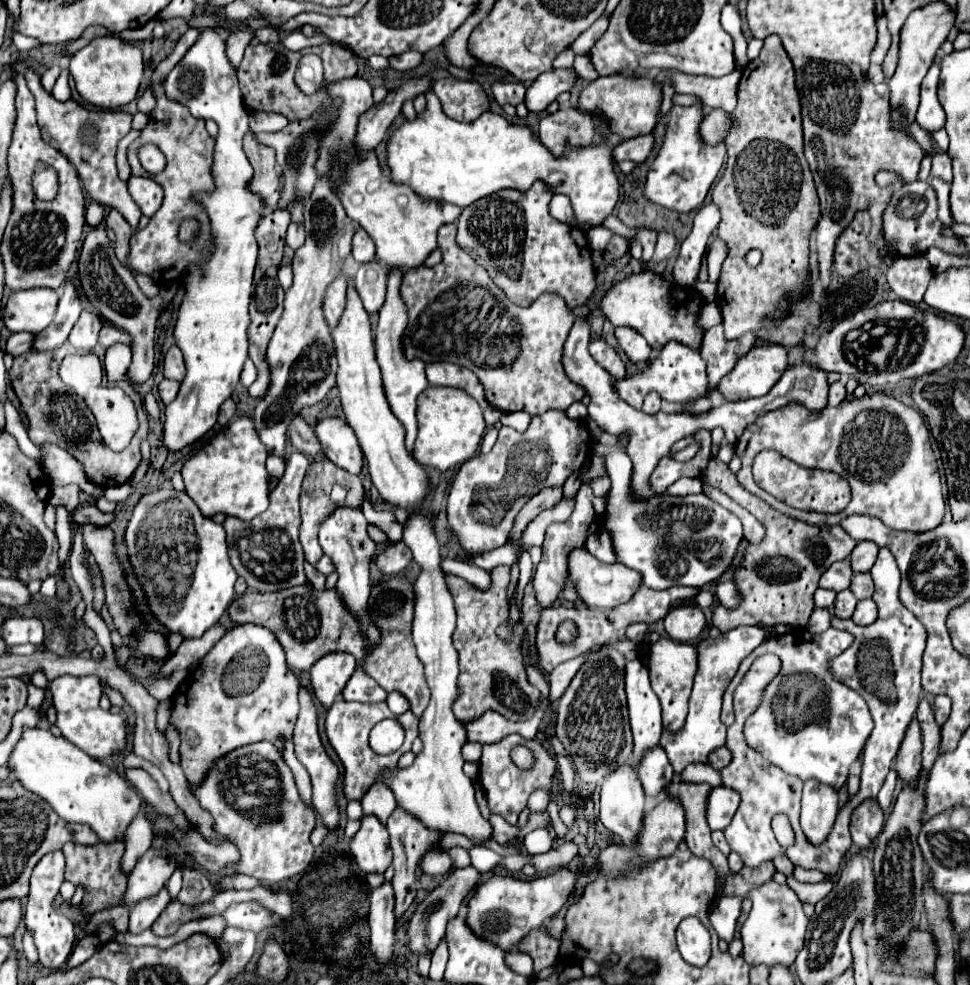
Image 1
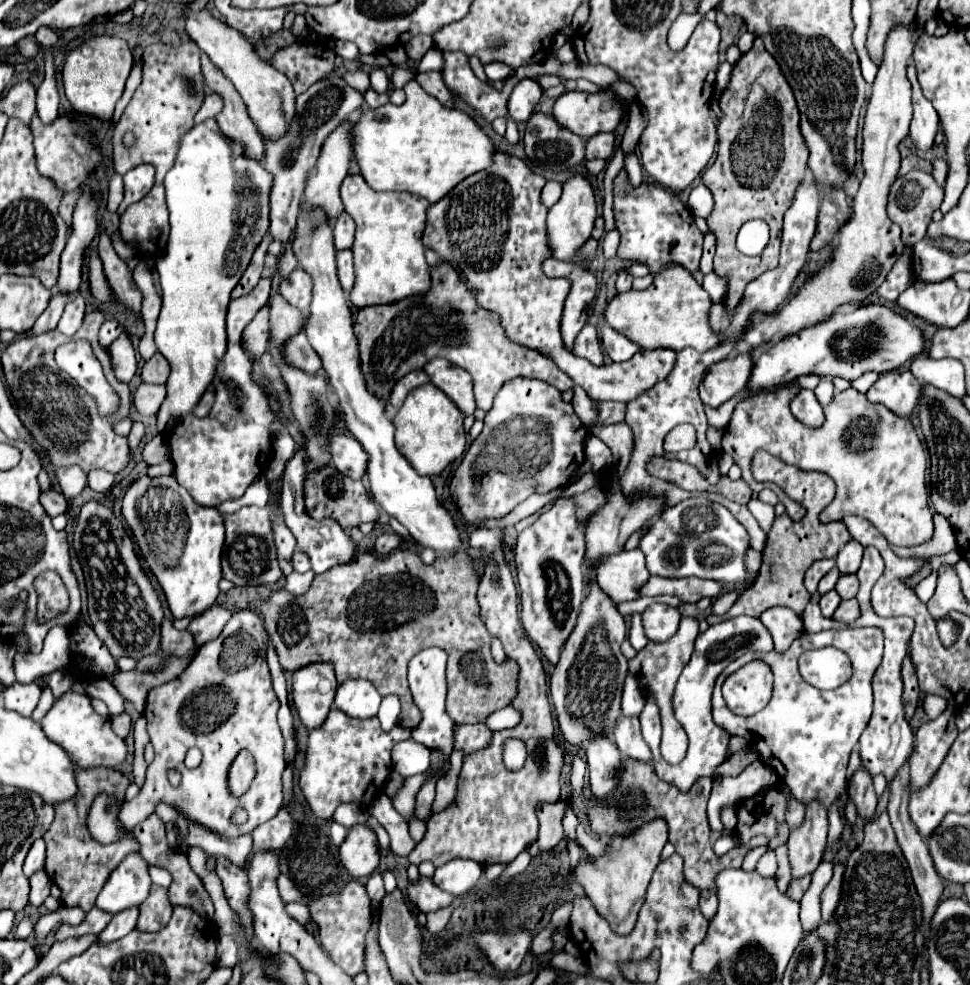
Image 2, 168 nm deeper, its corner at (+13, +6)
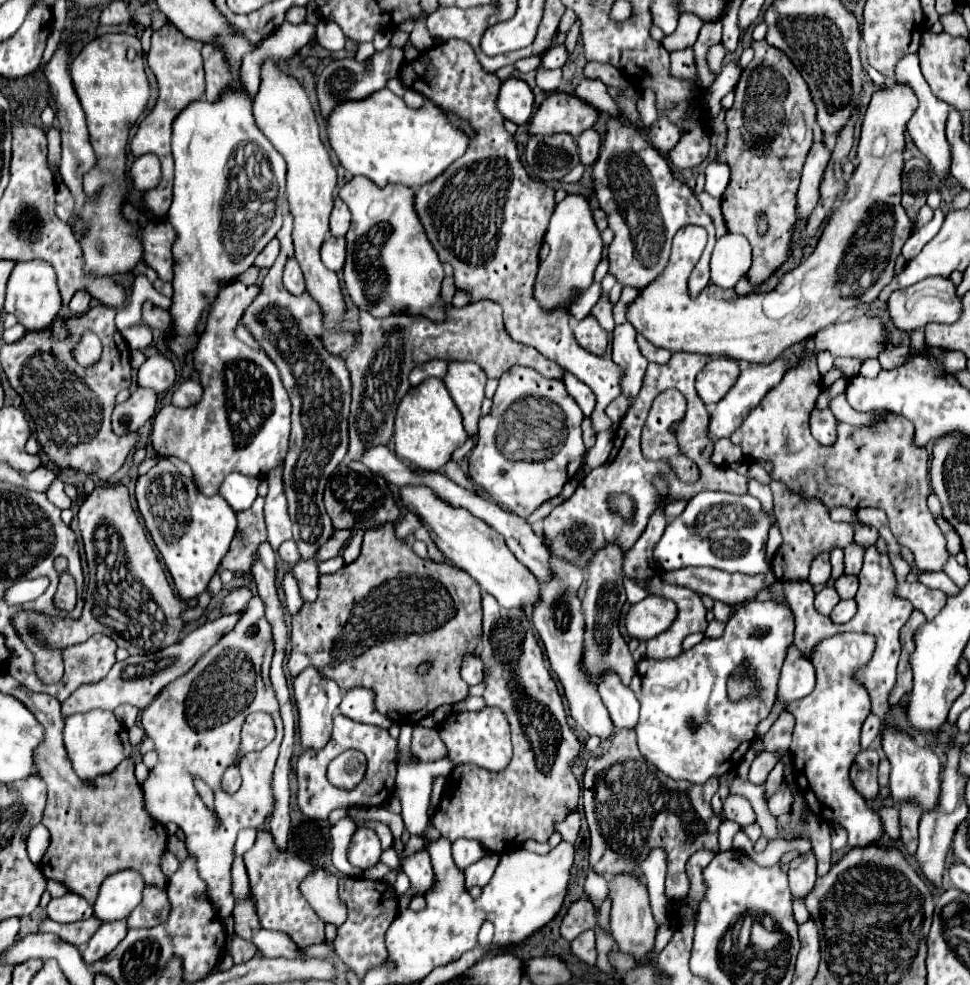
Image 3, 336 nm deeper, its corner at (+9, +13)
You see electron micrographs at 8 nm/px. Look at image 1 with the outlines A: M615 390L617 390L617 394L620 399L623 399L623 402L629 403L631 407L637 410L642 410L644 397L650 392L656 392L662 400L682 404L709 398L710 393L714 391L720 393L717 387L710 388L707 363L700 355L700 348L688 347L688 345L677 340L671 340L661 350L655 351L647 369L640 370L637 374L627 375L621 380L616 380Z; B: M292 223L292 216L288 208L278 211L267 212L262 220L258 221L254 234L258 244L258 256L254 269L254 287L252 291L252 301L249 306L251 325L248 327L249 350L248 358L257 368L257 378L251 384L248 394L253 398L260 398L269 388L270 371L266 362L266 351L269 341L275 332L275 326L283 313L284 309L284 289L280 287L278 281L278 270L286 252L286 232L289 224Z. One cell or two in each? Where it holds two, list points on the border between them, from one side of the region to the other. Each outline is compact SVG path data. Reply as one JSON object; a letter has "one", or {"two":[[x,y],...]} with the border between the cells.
{"A":"one","B":"one"}

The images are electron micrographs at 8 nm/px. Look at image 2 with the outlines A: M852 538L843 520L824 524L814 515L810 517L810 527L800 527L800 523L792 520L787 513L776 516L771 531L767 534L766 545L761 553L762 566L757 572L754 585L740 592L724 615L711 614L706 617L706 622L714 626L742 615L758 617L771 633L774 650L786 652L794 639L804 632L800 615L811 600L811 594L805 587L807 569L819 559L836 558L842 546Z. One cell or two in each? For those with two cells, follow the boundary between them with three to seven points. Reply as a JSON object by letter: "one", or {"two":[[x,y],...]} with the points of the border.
{"A":{"two":[[800,614],[786,606],[774,606],[768,607],[759,618]]}}

